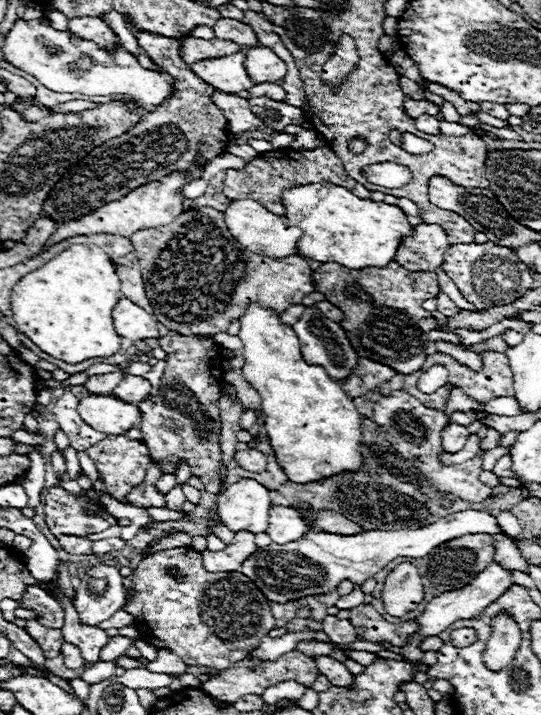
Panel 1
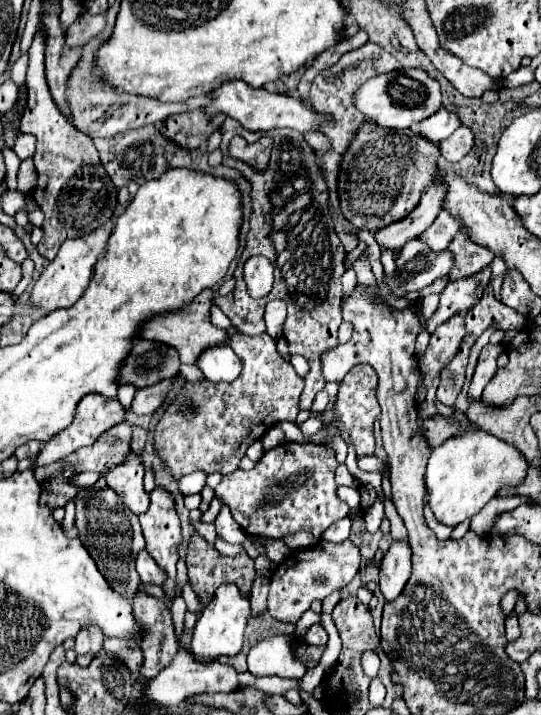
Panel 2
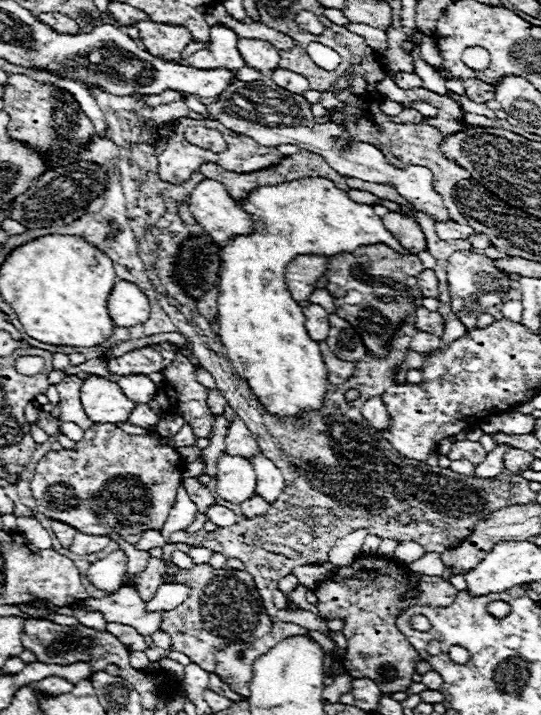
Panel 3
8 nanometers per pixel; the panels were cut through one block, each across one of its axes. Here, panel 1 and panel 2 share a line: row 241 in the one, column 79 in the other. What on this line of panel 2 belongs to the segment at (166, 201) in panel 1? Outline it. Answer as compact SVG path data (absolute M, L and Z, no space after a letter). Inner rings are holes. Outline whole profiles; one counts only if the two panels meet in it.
M60 4L46 6L44 8L44 32L46 32L46 80L50 86L50 94L60 108L60 112L72 122L72 116L68 116L68 98L66 98L66 86L72 70L80 62L80 48L68 48L64 44L66 32L60 28Z

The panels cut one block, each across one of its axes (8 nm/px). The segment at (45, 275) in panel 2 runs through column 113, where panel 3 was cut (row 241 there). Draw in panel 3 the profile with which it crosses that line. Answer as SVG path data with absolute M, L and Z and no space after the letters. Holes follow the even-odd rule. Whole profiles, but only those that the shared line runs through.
M216 180L200 182L190 194L190 214L198 220L200 228L216 242L226 242L236 236L254 232L254 222L244 208L230 196L224 184Z

